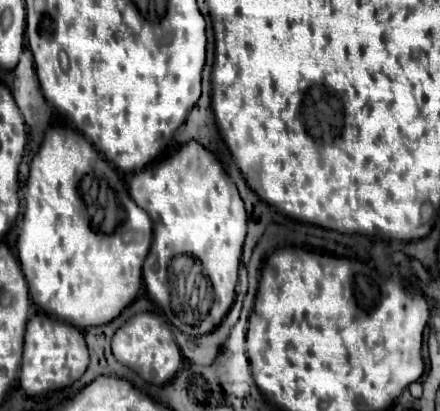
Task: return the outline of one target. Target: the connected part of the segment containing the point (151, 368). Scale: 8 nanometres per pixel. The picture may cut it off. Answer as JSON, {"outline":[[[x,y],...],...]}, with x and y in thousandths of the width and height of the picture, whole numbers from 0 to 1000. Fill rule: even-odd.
{"outline":[[[314,762],[286,781],[255,820],[255,859],[277,888],[295,893],[345,937],[382,932],[414,888],[414,859],[391,820],[377,776],[364,762]]]}

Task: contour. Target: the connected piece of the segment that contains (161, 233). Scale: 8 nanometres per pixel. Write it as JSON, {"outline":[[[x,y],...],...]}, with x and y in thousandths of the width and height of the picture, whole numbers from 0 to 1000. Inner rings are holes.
{"outline":[[[432,343],[377,392],[345,397],[336,411],[305,421],[295,440],[295,479],[341,523],[350,547],[345,601],[323,650],[341,727],[368,752],[382,781],[418,810],[468,815],[486,805],[532,737],[550,596],[559,577],[559,509],[532,440],[514,426],[500,392],[477,367],[445,343]],[[400,616],[445,616],[445,625],[455,625],[450,635],[445,625],[423,620],[427,630],[418,645],[427,679],[386,679],[386,630],[400,625]],[[473,681],[486,708],[486,740],[473,771],[441,796],[409,786],[386,752],[386,718],[391,742],[459,742],[459,727],[473,727],[473,708],[482,708]]]}

